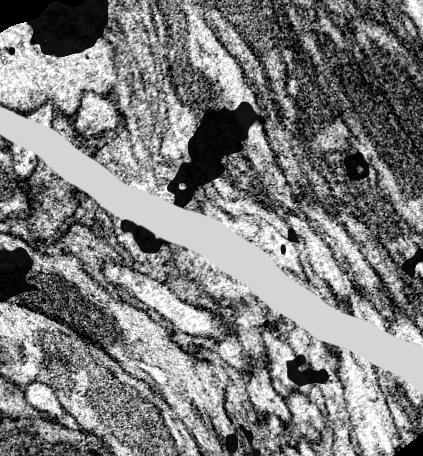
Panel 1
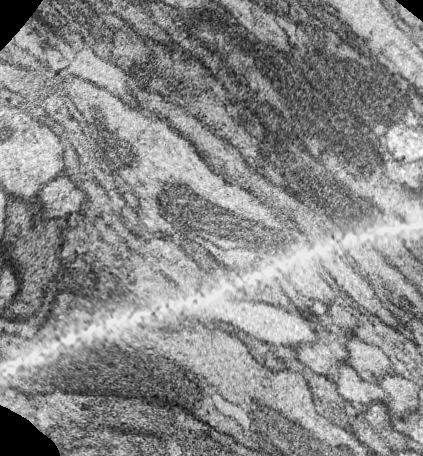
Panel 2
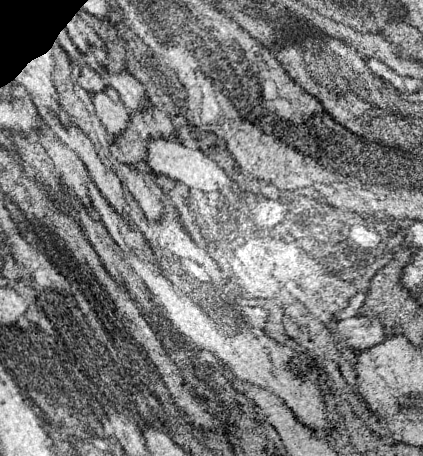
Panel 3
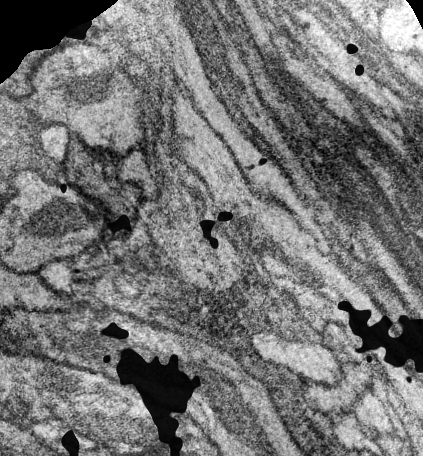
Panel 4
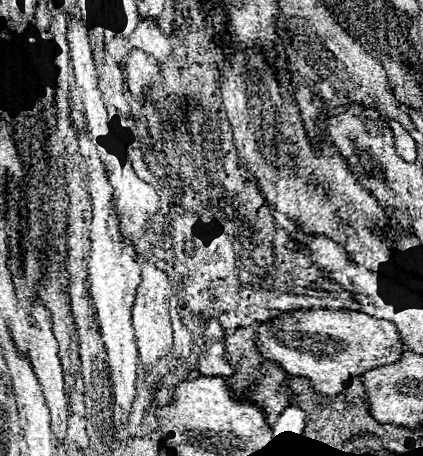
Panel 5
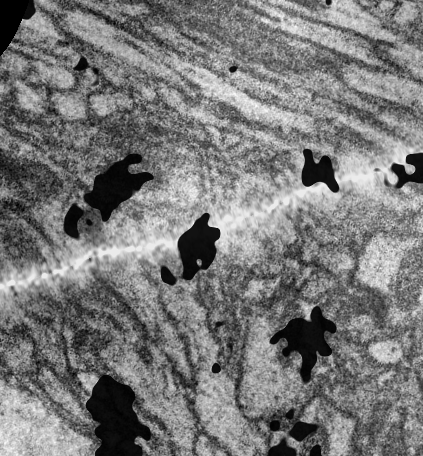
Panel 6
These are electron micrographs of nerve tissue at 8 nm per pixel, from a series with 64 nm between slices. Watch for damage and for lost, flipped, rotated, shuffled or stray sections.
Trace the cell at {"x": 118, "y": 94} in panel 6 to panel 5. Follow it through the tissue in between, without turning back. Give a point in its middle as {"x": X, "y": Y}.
{"x": 142, "y": 70}

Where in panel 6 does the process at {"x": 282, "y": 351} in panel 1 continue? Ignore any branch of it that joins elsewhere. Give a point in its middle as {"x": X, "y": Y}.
{"x": 60, "y": 77}

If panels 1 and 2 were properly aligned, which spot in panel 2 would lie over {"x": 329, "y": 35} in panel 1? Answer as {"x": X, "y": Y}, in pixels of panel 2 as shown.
{"x": 255, "y": 45}

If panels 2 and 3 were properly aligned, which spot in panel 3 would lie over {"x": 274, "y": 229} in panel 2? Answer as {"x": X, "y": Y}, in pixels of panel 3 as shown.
{"x": 161, "y": 280}

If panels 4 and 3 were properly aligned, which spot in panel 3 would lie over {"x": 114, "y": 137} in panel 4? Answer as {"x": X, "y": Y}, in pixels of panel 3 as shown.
{"x": 374, "y": 360}

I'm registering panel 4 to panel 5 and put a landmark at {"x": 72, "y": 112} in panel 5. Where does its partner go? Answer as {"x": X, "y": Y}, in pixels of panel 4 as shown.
{"x": 387, "y": 299}

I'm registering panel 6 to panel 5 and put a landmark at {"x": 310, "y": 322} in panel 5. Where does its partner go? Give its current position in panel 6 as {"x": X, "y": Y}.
{"x": 267, "y": 349}

